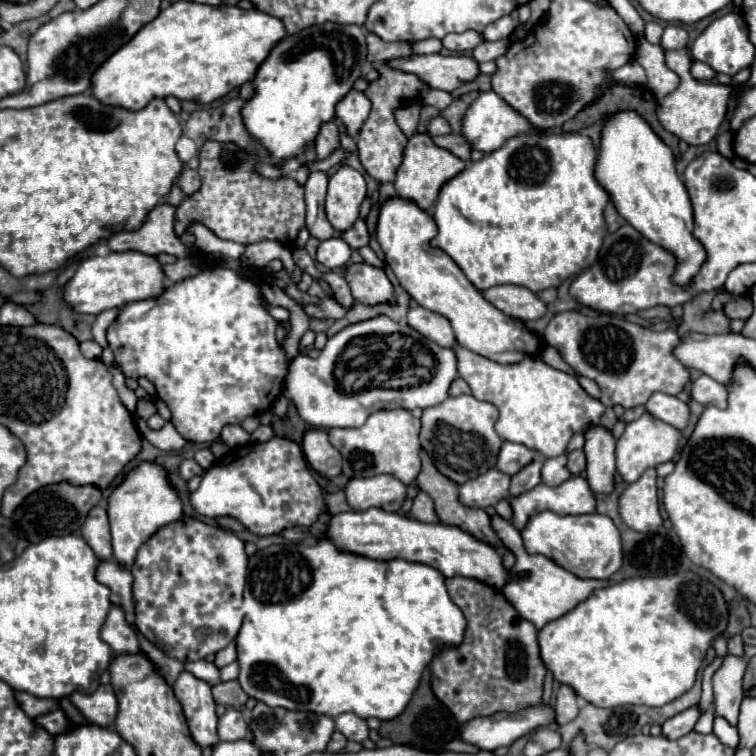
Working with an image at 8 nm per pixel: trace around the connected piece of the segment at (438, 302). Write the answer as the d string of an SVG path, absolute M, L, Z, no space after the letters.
M392 197L380 207L376 239L398 283L410 293L410 297L418 305L444 315L450 321L456 341L462 347L498 363L516 363L520 361L520 357L524 359L528 355L536 355L540 347L538 337L530 333L520 319L508 317L500 313L494 305L490 305L480 295L480 291L466 279L462 269L442 249L430 245L434 237L434 219L416 203Z

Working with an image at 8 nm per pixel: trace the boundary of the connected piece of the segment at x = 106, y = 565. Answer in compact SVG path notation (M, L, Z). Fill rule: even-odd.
M100 561L96 579L112 591L112 595L110 595L112 605L120 607L126 615L126 621L136 629L136 623L134 623L134 605L136 603L132 601L132 573L122 569L116 561Z

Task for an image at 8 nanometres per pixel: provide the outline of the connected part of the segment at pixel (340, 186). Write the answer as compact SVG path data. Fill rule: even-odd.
M342 165L328 179L328 195L326 195L326 215L336 231L346 231L358 219L360 203L366 197L366 181L364 177Z

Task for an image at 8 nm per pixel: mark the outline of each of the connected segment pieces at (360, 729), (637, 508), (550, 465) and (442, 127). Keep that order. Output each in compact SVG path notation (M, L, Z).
M342 713L342 715L338 715L334 719L334 723L336 723L336 729L340 733L344 733L346 739L350 739L350 741L358 741L360 743L360 741L364 741L368 737L366 721L356 717L354 713Z
M648 469L638 481L630 483L618 501L618 511L622 521L640 533L654 533L662 525L656 469Z
M558 455L558 457L552 457L552 459L544 459L542 463L542 483L546 485L560 485L564 483L572 473L568 471L566 467L566 455Z
M432 117L430 119L430 123L428 123L428 127L426 127L426 133L430 135L430 137L436 137L436 135L446 135L446 133L450 133L450 125L444 121L444 117Z

